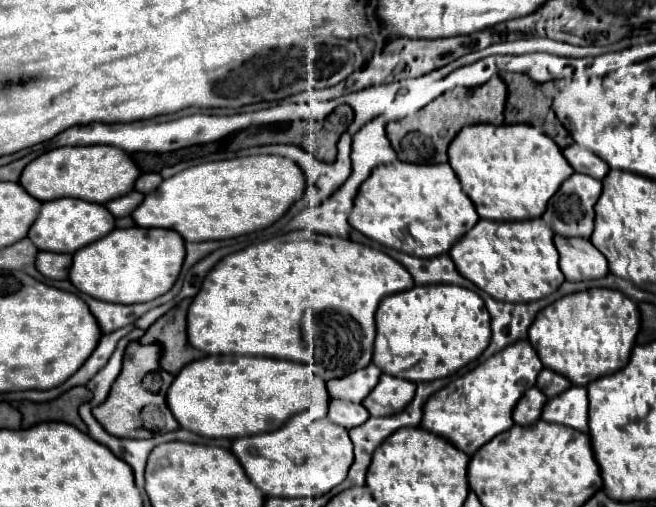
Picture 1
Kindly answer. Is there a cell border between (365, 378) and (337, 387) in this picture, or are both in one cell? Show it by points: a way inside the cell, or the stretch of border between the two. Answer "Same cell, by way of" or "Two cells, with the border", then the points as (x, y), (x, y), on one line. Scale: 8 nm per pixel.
Same cell, by way of (351, 380)

